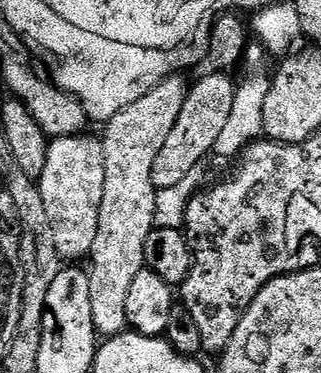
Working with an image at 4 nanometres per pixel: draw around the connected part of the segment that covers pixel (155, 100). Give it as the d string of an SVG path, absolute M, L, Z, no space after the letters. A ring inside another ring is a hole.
M172 75L164 78L154 88L150 88L150 92L146 92L146 96L142 96L138 100L134 100L134 104L130 104L126 108L122 108L109 122L103 127L104 134L102 133L102 141L104 144L104 159L106 160L106 184L102 192L102 208L98 216L98 236L94 236L94 248L90 255L90 263L87 267L88 279L90 280L90 308L94 316L94 328L97 335L103 336L105 339L115 337L116 334L123 334L129 329L128 321L126 320L126 299L130 296L130 283L133 282L134 276L138 276L138 272L146 269L144 257L146 256L146 240L150 236L155 227L155 196L156 185L152 183L152 173L154 172L154 159L158 157L159 150L166 144L166 140L170 136L174 124L178 120L178 116L182 113L182 104L186 104L186 96L189 92L189 85L187 81L184 82L181 75Z

